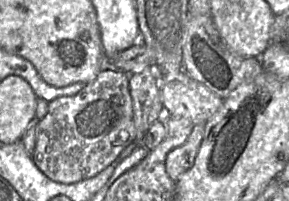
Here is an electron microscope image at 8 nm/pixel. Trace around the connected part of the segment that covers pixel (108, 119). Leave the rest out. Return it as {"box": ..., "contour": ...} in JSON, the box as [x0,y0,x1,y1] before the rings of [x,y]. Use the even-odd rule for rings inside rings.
{"box":[32,66,136,184],"contour":[[[104,66],[96,78],[73,96],[48,102],[46,115],[36,128],[32,159],[50,180],[73,184],[95,177],[136,141],[130,75]]]}

